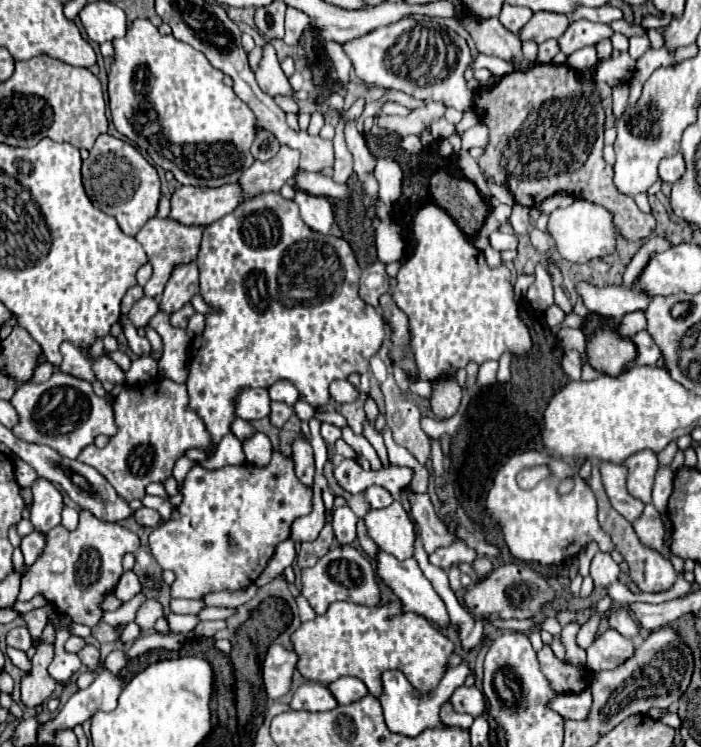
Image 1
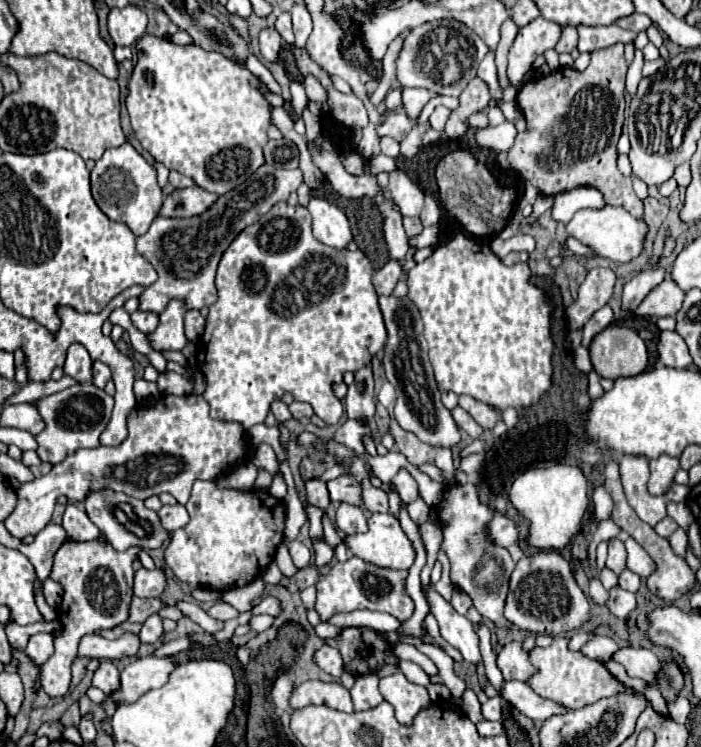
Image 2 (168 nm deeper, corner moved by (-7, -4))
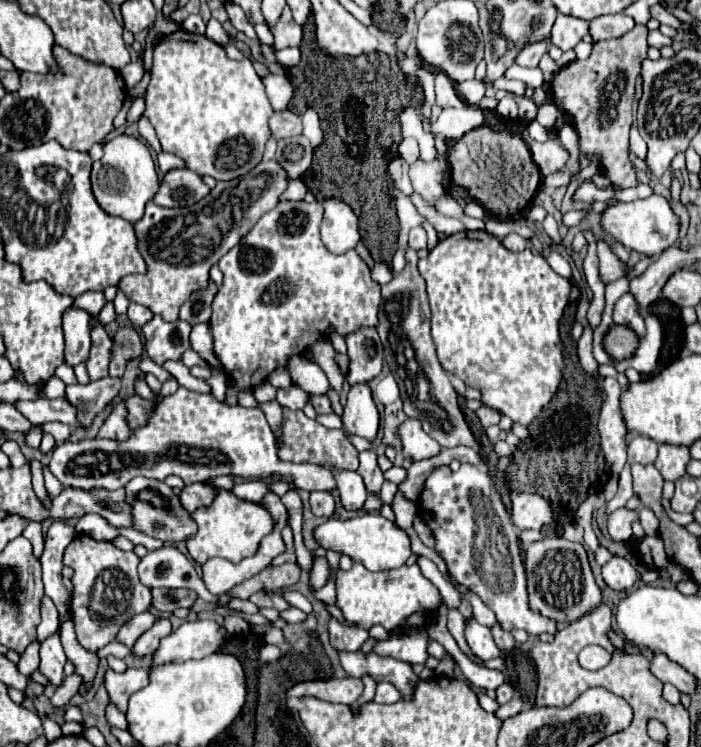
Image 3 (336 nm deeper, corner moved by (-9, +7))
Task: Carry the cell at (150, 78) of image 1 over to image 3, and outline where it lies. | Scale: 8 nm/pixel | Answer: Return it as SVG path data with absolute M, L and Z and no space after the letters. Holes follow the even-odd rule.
M183 29L165 35L155 45L155 63L145 91L143 117L147 117L155 127L163 151L181 157L191 171L199 175L211 175L215 181L231 181L243 173L249 173L261 161L265 141L271 135L271 115L273 107L265 95L265 85L249 59L233 61L219 43L207 39L205 35L193 35Z

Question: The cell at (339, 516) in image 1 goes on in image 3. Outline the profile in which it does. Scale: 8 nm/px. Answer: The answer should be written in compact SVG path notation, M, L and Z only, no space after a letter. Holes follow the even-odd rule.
M341 471L339 473L339 495L341 495L341 505L345 511L357 511L363 507L367 499L367 489L363 485L363 479L355 471Z

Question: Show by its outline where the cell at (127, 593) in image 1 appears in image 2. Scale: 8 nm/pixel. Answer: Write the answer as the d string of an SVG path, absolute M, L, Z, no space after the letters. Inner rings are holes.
M139 568L135 572L135 586L133 586L135 596L157 598L163 594L165 588L167 588L167 578L161 568L153 568L153 570Z

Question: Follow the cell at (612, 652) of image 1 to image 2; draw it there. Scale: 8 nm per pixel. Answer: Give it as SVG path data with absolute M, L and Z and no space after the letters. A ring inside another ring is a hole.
M621 648L613 660L617 660L619 664L625 666L627 674L633 676L633 678L643 678L647 682L653 682L657 680L657 672L661 668L661 662L659 658L647 650L647 648Z

